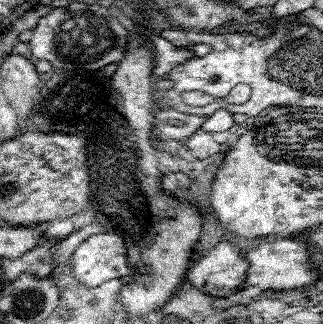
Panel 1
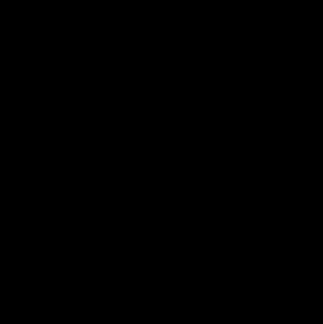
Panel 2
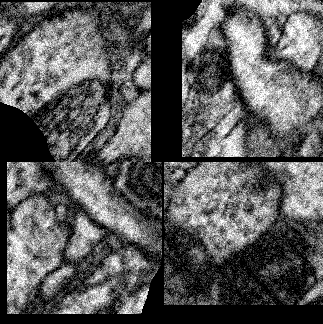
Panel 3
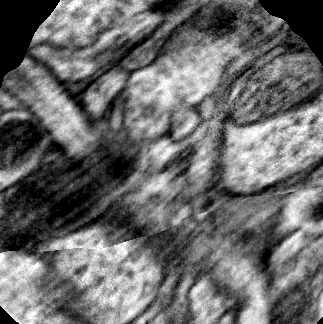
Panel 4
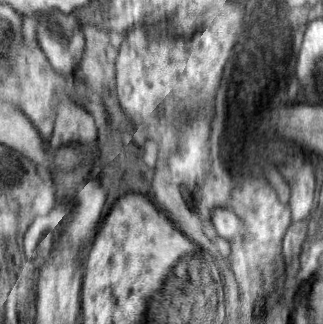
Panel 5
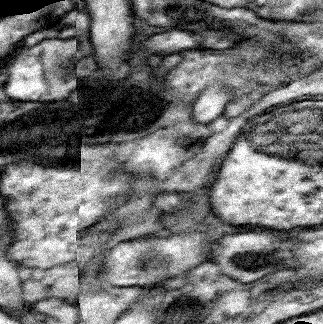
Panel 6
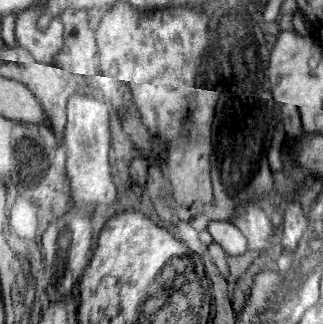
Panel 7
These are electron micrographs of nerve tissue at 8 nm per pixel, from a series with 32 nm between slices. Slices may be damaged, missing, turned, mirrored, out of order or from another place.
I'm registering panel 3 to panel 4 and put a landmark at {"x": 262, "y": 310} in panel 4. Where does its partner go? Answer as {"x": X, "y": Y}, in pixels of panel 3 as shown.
{"x": 241, "y": 59}

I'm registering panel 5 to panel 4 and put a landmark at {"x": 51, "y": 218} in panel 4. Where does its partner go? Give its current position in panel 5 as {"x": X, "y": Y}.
{"x": 248, "y": 55}

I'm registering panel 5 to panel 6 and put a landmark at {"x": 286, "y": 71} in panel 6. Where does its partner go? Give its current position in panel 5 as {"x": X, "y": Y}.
{"x": 251, "y": 299}

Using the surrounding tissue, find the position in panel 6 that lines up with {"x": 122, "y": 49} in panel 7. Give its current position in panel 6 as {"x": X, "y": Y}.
{"x": 57, "y": 243}

